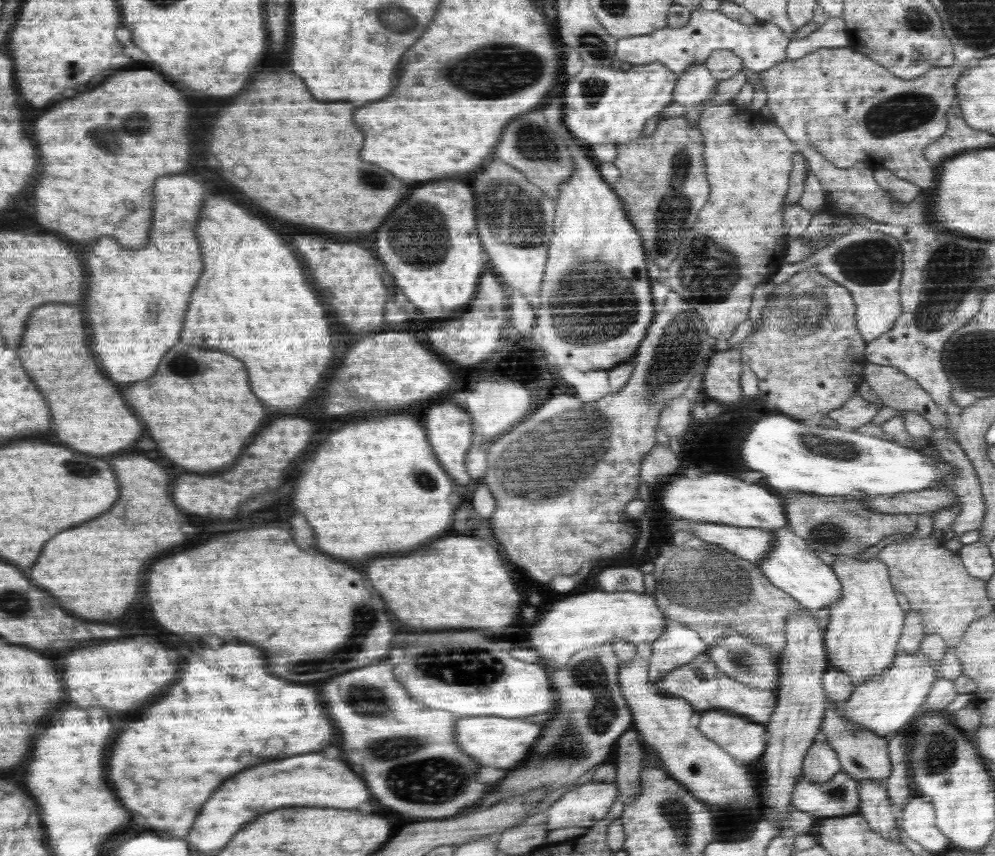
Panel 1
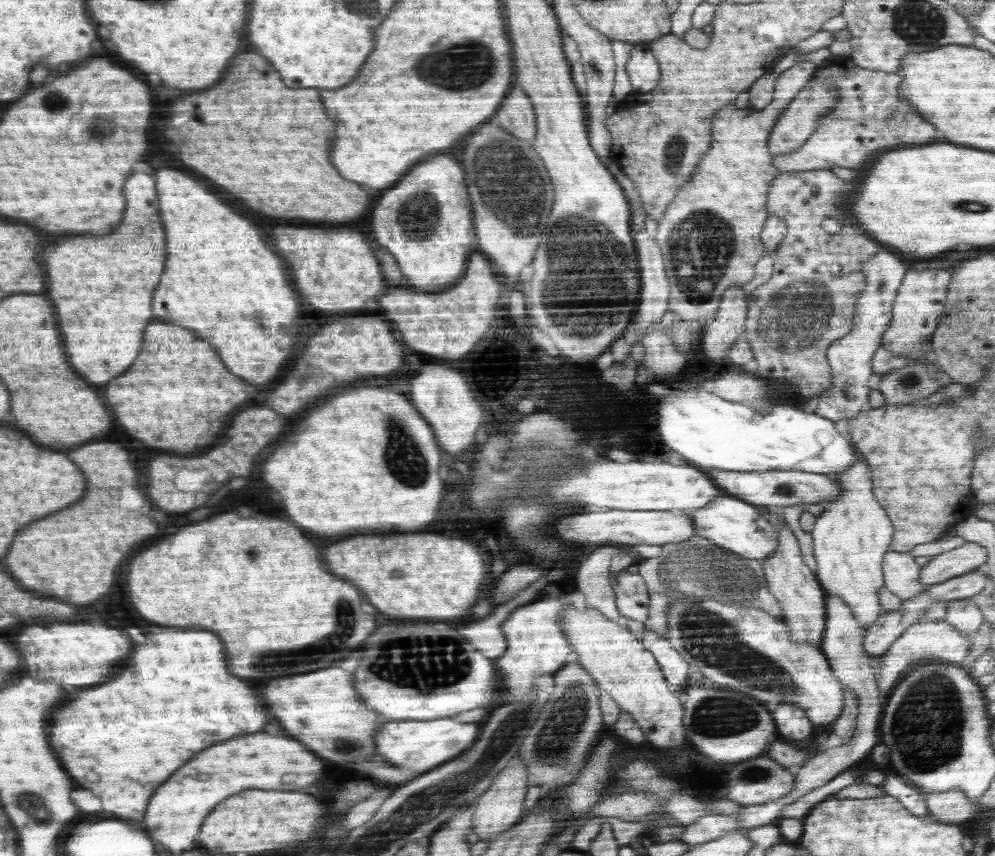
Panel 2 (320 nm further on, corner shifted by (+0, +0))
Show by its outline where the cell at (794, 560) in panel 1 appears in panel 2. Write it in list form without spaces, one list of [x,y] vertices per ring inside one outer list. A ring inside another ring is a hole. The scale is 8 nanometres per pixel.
[[[728,495],[726,498],[716,498],[716,502],[712,502],[710,506],[704,506],[703,509],[686,510],[685,512],[695,519],[696,534],[744,558],[764,562],[778,552],[776,530],[758,514],[756,505],[746,504]]]

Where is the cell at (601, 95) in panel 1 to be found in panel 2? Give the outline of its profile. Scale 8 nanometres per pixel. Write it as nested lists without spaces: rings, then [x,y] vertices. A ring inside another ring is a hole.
[[[636,42],[633,46],[634,53],[626,66],[627,75],[632,89],[645,93],[658,86],[662,76],[661,67],[648,43]]]

